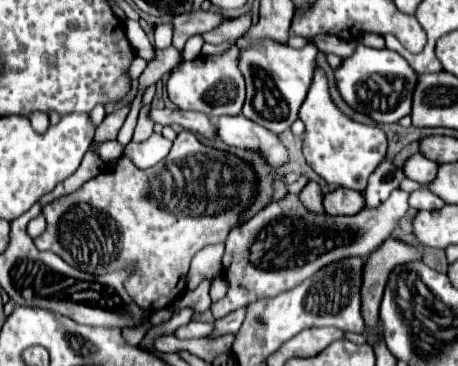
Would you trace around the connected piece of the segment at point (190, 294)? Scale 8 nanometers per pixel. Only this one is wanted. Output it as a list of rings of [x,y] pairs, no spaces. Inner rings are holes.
[[[203,281],[195,291],[185,291],[185,293],[171,305],[171,311],[177,313],[177,311],[181,311],[181,309],[185,309],[185,307],[191,307],[195,317],[203,315],[203,313],[211,307],[209,285],[211,285],[211,281]]]

